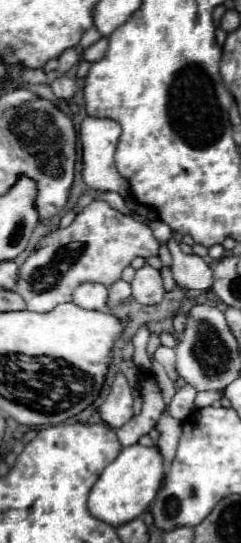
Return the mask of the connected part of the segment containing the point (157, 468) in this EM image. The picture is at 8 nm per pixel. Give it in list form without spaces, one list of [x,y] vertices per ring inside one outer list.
[[[130,445],[124,447],[122,453],[112,461],[104,473],[98,477],[96,485],[90,491],[88,509],[94,517],[118,527],[142,515],[148,505],[154,501],[160,485],[164,479],[164,455],[158,447],[144,447],[144,445]]]

